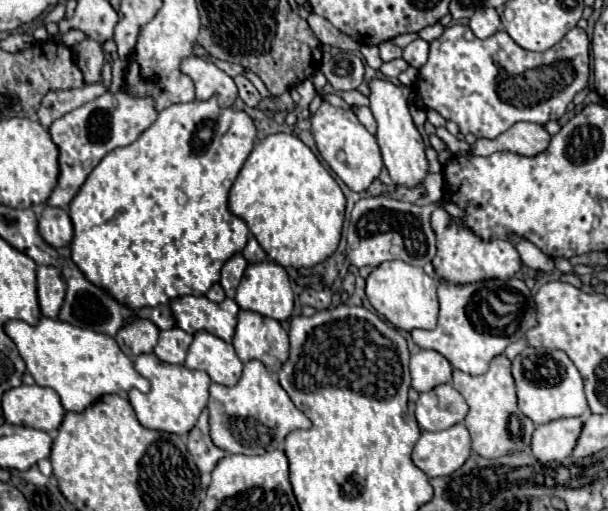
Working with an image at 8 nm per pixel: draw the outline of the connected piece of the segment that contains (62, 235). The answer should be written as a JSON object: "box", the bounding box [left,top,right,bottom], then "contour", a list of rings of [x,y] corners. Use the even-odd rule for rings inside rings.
{"box":[38,206,74,248],"contour":[[[54,206],[44,208],[40,222],[38,222],[38,230],[40,230],[42,238],[54,248],[68,246],[74,236],[72,220],[70,220],[68,212],[62,208],[54,208]]]}

